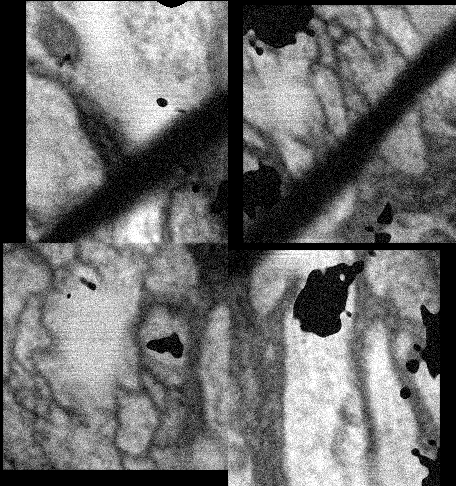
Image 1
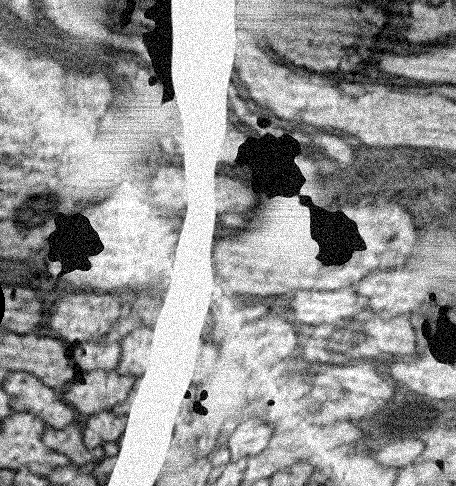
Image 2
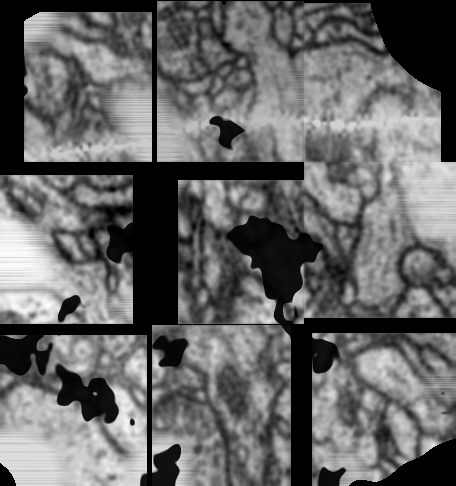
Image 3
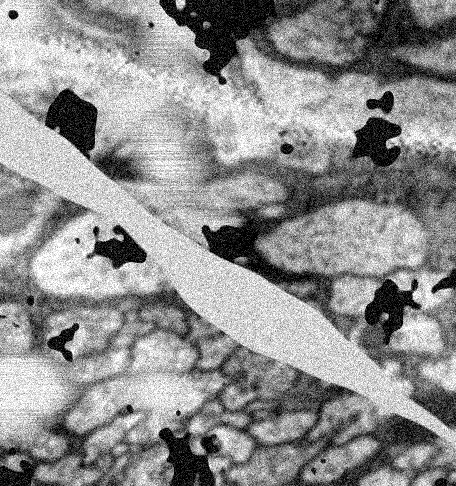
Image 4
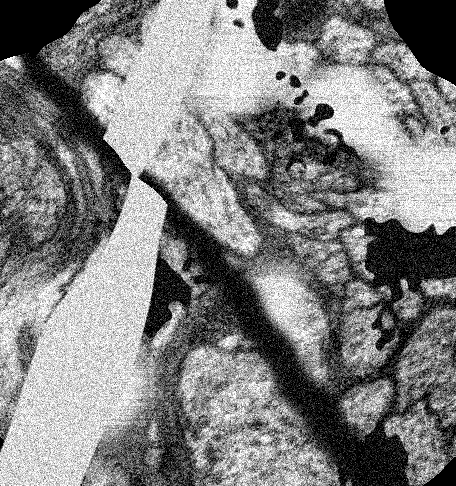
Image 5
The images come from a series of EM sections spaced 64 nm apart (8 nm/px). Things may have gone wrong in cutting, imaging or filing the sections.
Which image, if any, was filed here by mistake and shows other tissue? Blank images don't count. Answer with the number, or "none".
3

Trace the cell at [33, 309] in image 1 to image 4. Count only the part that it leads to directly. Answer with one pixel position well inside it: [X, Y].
[68, 470]

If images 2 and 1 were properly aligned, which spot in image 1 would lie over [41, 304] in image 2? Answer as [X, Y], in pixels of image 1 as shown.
[180, 305]

